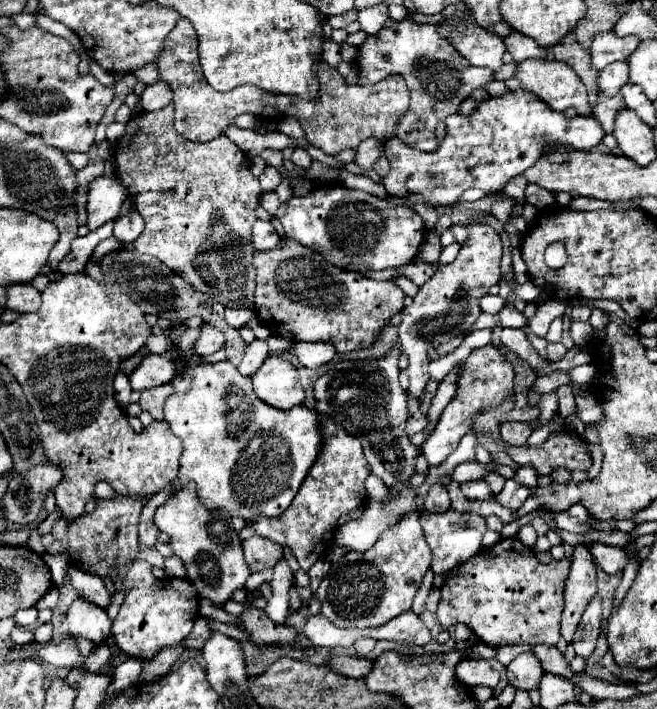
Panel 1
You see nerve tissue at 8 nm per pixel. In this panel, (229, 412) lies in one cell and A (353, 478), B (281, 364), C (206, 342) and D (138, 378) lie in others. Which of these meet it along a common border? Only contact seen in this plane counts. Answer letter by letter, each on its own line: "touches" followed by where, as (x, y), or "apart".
A: touches (304, 476)
B: touches (267, 403)
C: touches (198, 352)
D: touches (174, 369)

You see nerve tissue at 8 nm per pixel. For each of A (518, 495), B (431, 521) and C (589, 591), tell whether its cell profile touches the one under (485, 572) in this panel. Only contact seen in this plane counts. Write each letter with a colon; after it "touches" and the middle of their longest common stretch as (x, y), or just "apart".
A: apart
B: touches (473, 556)
C: touches (562, 598)

